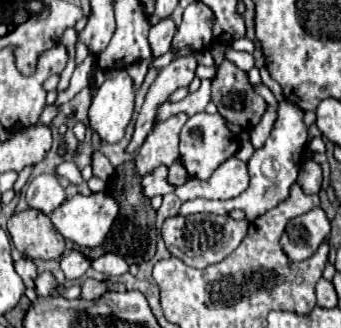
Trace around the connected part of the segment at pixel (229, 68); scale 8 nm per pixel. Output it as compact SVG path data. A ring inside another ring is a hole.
M229 60L221 62L217 68L211 100L225 120L239 124L243 130L251 130L261 120L267 106L249 84L247 72Z

